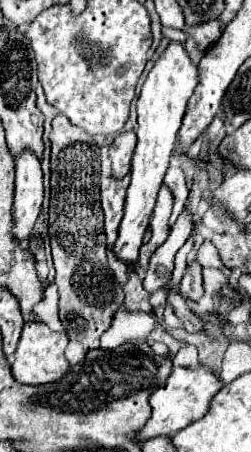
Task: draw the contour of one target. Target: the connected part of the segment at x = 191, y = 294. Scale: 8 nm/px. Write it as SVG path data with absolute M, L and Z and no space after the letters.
M198 261L188 263L186 275L180 281L180 293L184 293L184 297L188 297L192 301L198 301L202 297L202 293L204 293L204 287L202 287L202 267L198 265Z

